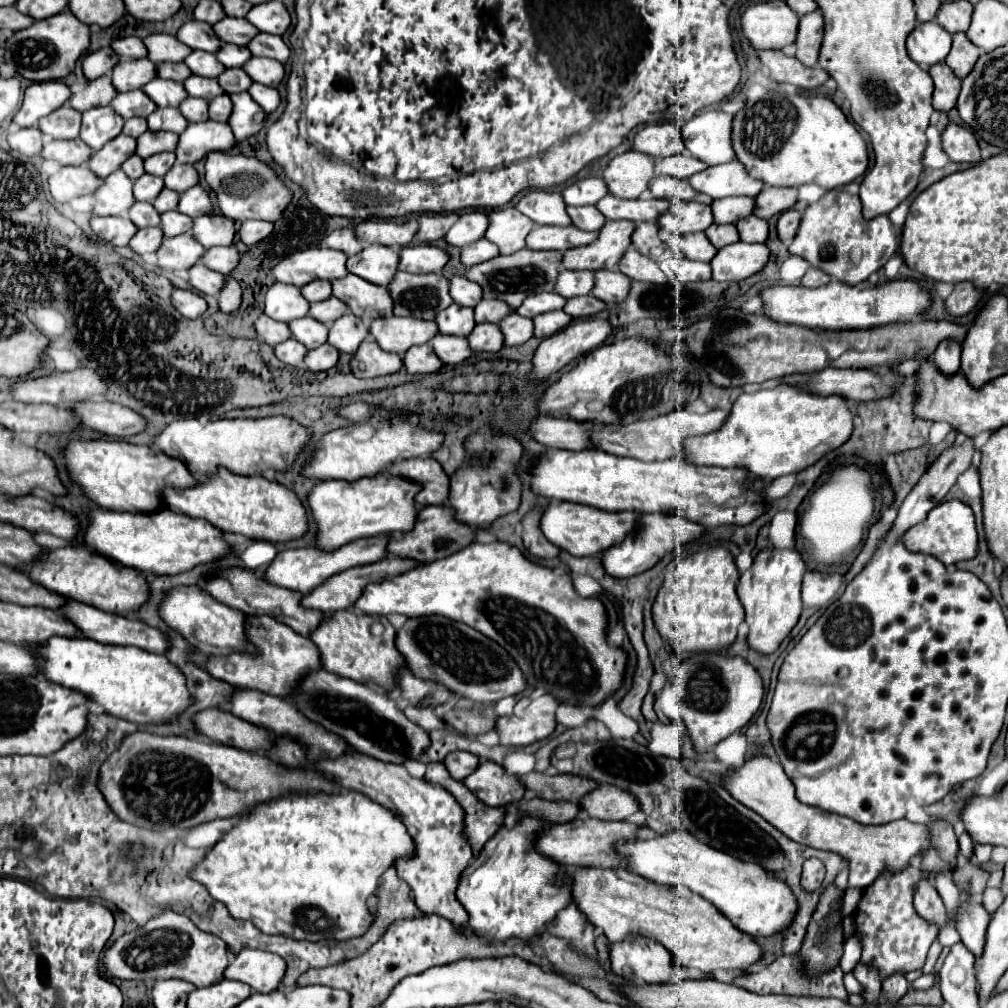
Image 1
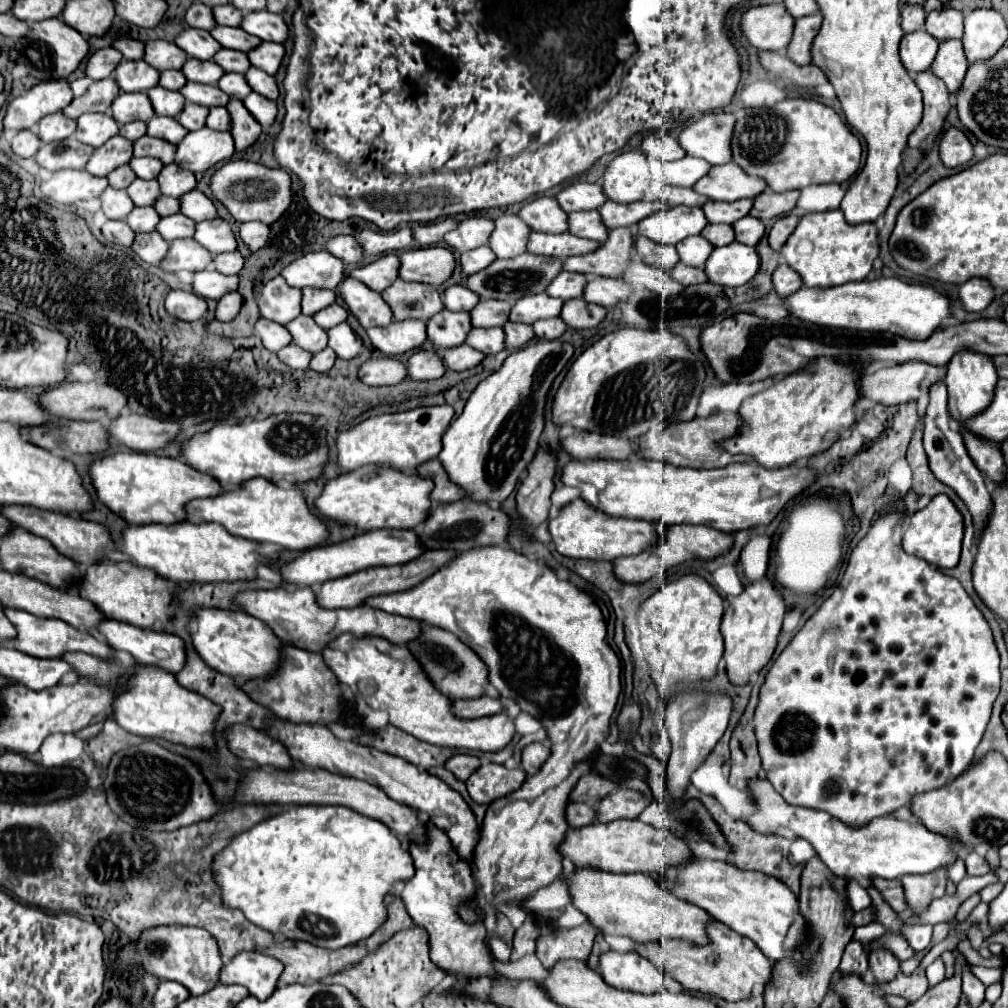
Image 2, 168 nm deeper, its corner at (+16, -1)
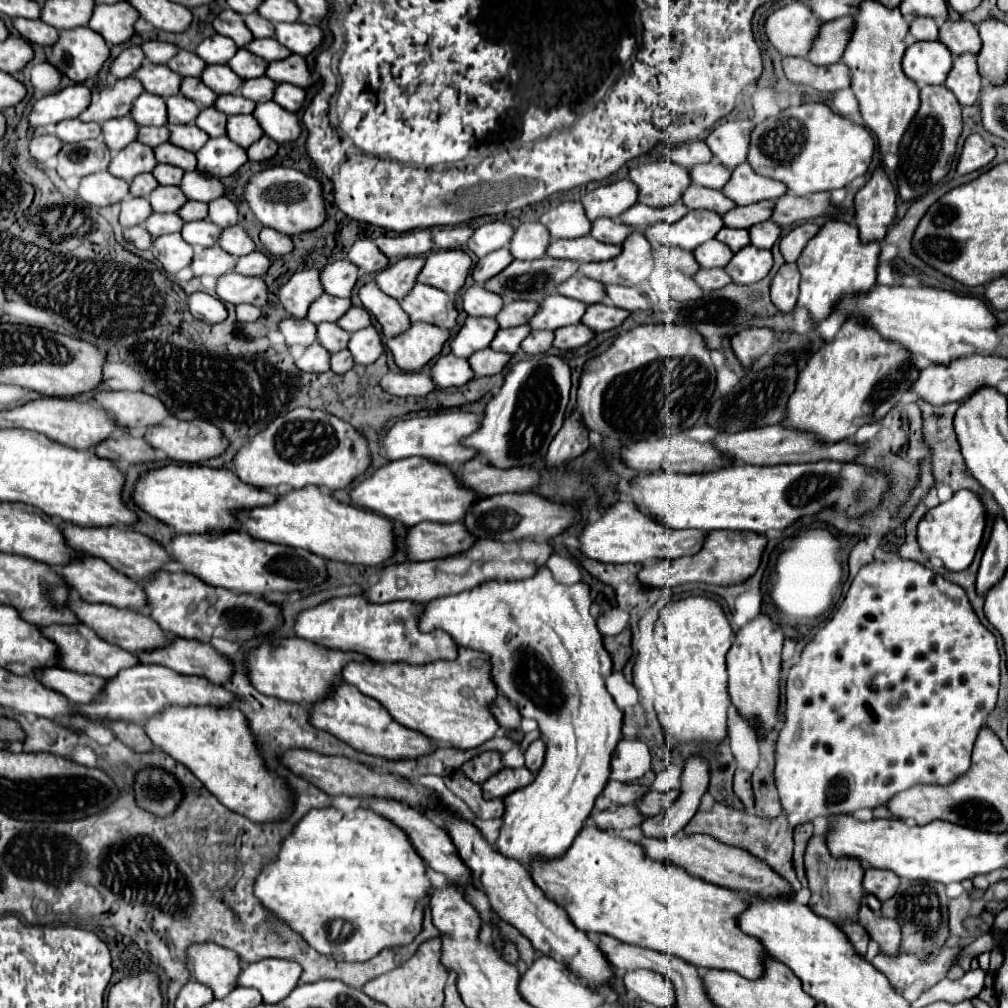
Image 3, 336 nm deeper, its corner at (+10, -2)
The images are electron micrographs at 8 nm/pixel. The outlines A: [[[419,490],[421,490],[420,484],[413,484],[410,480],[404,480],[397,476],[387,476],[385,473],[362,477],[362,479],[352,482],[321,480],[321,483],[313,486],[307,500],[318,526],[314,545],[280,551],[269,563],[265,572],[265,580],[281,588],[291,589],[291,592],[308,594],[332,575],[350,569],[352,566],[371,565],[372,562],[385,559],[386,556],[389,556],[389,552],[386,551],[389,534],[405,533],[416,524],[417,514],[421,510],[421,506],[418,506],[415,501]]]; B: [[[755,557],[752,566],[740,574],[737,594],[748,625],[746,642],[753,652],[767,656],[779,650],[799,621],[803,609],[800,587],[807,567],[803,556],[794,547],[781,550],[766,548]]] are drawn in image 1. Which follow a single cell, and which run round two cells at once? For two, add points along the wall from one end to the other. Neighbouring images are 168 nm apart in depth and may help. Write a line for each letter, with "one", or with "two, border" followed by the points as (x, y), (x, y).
A: two, border (388, 535), (380, 534), (362, 537), (350, 540), (332, 549), (313, 546)
B: one

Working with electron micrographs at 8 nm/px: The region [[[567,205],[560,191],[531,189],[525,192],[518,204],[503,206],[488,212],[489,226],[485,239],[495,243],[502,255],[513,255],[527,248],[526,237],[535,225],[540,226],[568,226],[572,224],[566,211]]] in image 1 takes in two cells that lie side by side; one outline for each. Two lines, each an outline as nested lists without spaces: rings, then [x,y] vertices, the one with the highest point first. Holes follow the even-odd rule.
[[[527,190],[515,206],[523,215],[530,217],[535,225],[564,227],[572,224],[560,191]]]
[[[503,206],[488,212],[489,226],[485,239],[495,243],[502,255],[513,255],[527,248],[526,237],[535,226],[534,221],[516,209]]]

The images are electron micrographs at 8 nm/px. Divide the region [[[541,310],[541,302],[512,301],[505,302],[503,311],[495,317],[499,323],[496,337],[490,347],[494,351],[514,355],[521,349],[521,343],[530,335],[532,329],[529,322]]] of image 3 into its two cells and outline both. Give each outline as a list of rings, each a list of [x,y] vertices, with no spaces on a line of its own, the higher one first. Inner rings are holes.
[[[523,300],[505,302],[503,311],[495,319],[501,329],[519,327],[529,324],[538,310],[541,310],[541,302]]]
[[[529,324],[499,329],[490,347],[494,351],[514,355],[514,353],[516,354],[517,351],[521,349],[522,341],[530,335],[531,331],[532,329]]]

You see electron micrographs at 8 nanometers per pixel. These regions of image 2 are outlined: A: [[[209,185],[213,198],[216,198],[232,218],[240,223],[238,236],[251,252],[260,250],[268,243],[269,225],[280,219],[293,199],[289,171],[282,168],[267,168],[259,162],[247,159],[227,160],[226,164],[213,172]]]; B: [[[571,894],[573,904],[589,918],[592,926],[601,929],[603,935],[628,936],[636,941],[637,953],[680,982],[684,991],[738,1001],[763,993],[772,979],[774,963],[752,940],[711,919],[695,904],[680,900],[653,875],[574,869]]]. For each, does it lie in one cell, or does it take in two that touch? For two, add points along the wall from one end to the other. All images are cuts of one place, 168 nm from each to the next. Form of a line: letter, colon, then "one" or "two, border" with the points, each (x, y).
A: two, border (240, 223), (257, 220), (268, 225)
B: two, border (711, 919), (704, 927), (708, 940), (703, 944), (680, 937), (637, 943)

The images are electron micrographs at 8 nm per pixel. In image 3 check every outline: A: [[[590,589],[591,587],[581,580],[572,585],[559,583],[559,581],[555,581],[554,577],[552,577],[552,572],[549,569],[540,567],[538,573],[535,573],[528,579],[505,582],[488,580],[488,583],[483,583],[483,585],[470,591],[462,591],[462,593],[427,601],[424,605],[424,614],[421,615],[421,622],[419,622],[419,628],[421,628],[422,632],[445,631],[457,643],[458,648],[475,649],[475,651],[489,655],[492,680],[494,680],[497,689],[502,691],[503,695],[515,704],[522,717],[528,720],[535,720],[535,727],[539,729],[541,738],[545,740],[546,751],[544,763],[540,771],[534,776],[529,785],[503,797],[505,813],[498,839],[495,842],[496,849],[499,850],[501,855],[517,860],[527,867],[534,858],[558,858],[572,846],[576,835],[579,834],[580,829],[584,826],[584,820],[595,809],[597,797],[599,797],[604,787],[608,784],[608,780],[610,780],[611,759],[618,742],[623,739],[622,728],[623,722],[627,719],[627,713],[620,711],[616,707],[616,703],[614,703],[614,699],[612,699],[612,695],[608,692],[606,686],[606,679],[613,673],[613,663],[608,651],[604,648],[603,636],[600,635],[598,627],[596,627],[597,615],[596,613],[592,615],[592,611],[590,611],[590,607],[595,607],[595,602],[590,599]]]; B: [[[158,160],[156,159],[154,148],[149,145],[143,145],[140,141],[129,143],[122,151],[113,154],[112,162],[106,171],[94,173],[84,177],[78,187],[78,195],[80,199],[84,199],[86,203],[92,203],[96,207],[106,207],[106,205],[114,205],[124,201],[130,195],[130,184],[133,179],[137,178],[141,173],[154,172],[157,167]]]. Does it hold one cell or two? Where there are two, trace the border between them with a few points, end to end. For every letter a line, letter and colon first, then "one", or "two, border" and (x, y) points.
A: one
B: two, border (106, 170), (115, 176), (123, 178), (129, 184)

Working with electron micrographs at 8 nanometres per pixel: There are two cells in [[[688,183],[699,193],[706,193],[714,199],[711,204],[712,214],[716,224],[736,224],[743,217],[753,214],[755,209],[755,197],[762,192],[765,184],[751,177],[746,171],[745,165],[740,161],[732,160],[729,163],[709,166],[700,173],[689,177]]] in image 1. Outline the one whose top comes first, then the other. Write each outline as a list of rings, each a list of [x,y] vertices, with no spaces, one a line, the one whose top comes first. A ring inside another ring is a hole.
[[[732,160],[729,163],[709,166],[689,177],[688,183],[699,193],[706,193],[712,199],[731,196],[757,197],[765,184],[751,177],[745,165]]]
[[[731,196],[716,199],[711,204],[716,224],[736,224],[743,217],[753,214],[755,198],[749,196]]]

